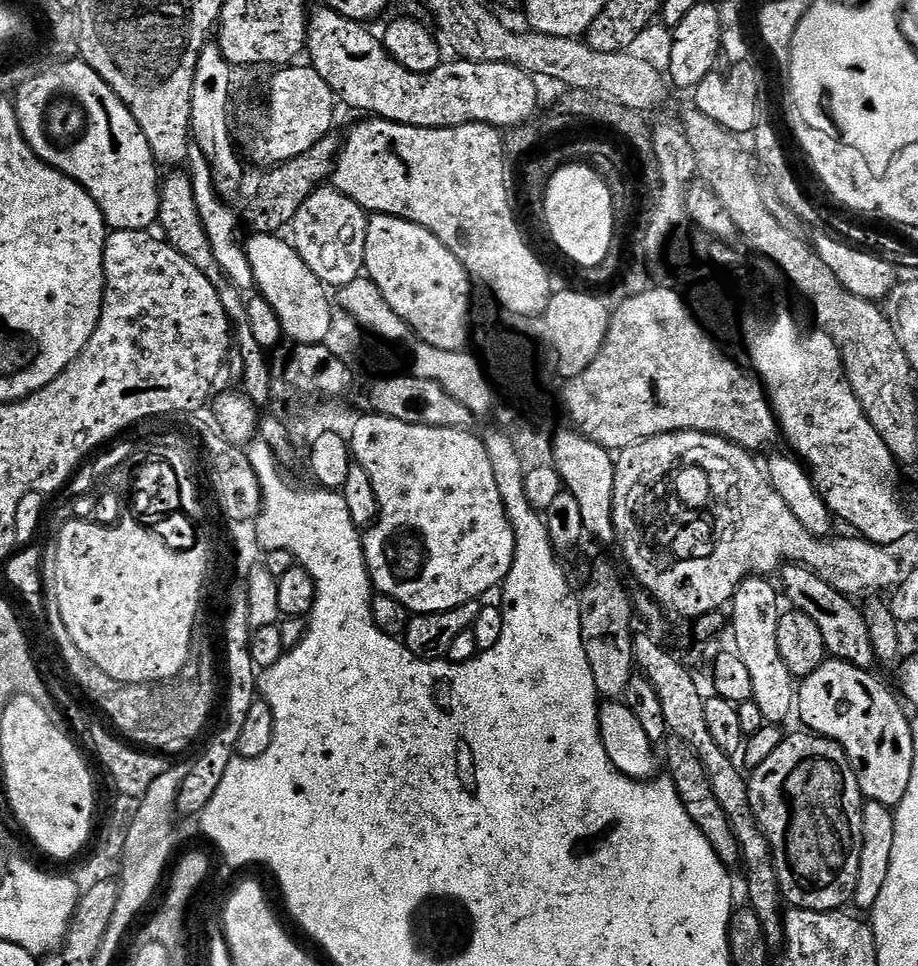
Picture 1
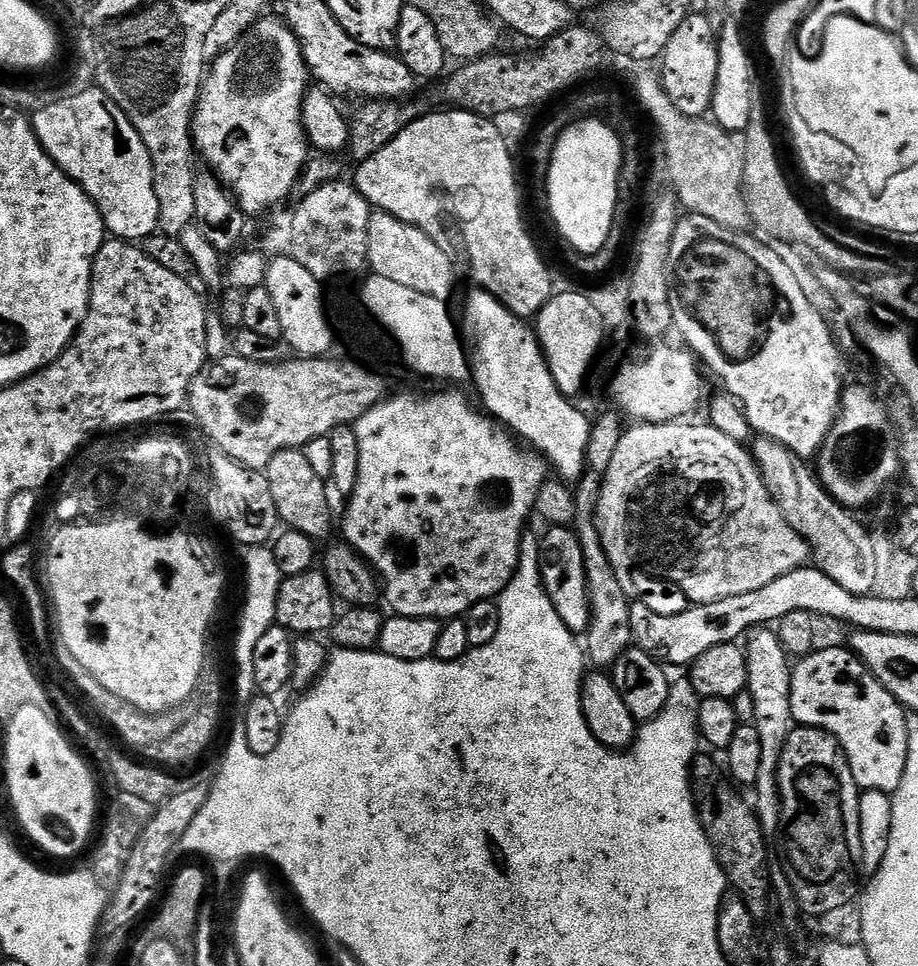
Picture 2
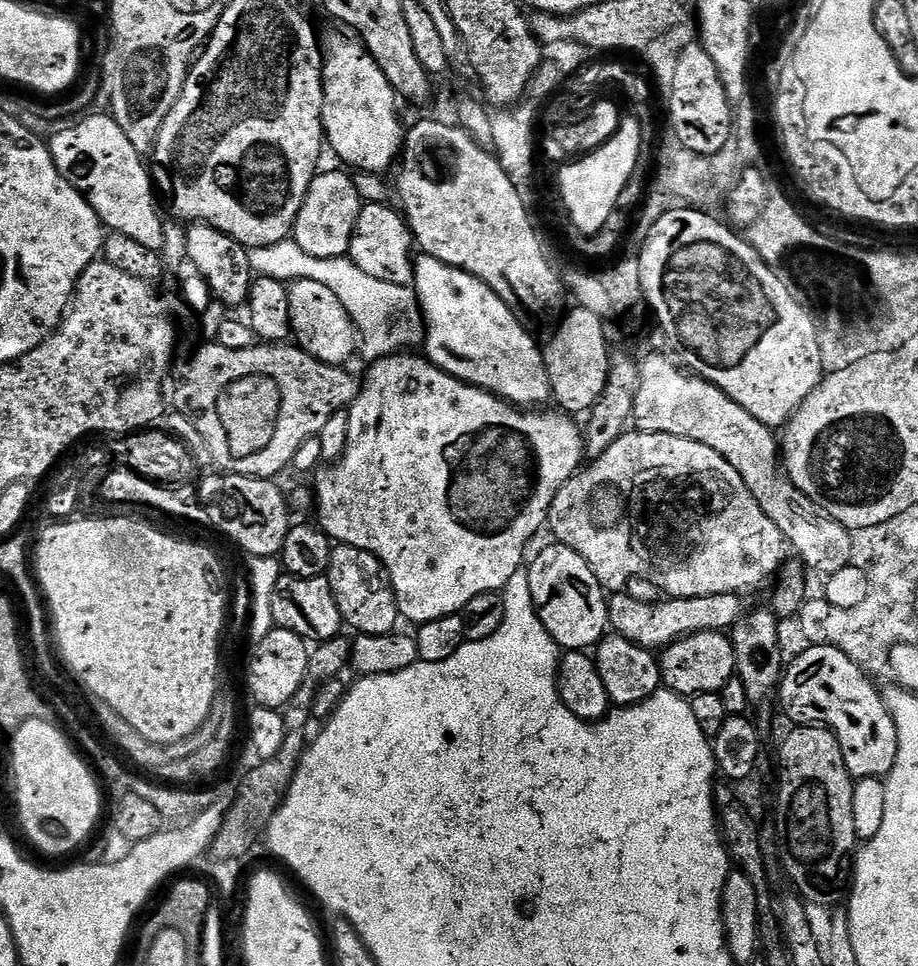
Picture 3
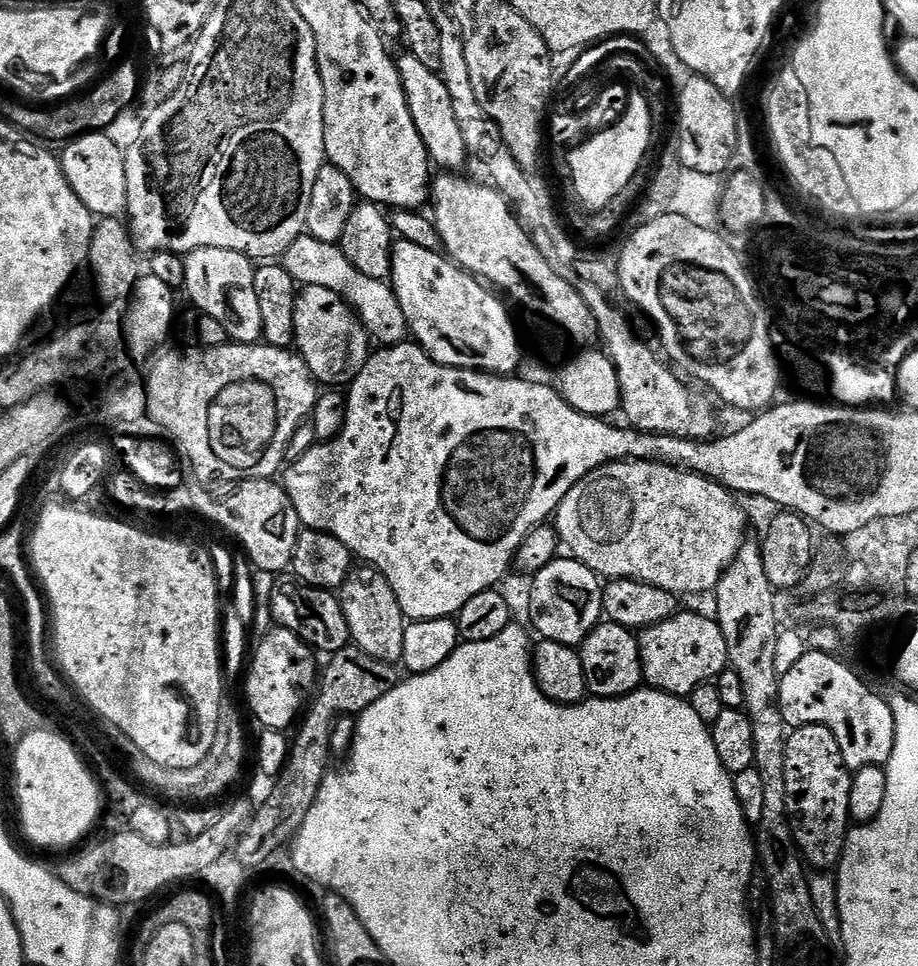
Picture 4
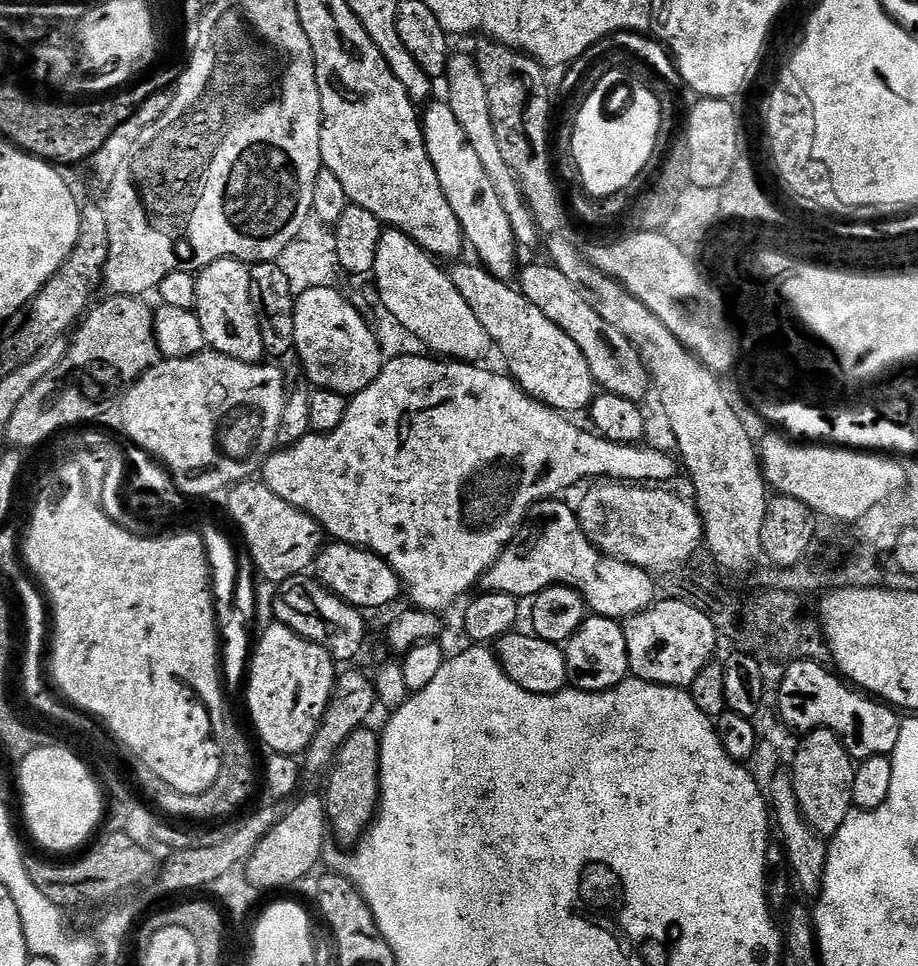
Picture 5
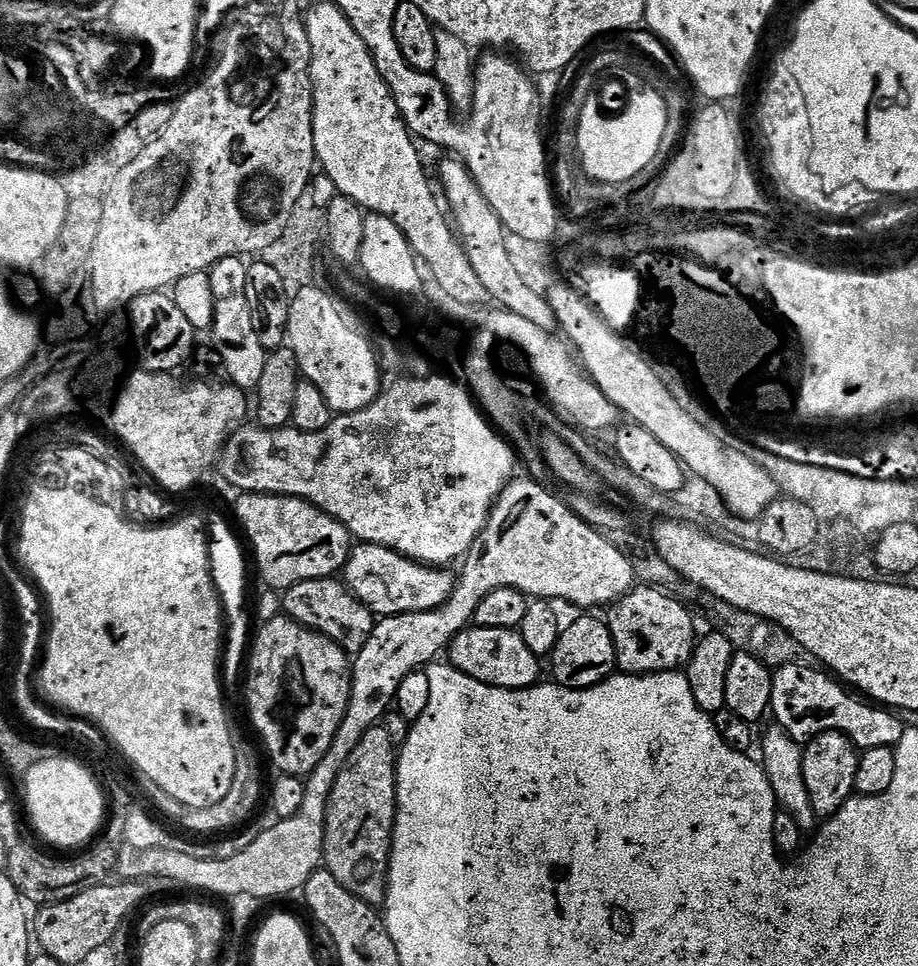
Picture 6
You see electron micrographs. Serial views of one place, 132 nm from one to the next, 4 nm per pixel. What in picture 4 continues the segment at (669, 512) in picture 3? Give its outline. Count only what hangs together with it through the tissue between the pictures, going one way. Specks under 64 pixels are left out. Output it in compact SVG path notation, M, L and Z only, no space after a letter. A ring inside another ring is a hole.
M625 460L623 462L609 462L602 468L588 473L568 491L566 498L557 506L554 513L554 531L559 543L568 547L567 555L578 560L590 570L596 572L598 577L613 580L638 580L641 584L649 584L667 592L683 594L683 592L711 593L718 586L724 572L732 565L734 558L740 553L740 548L746 543L744 536L744 512L740 504L729 489L723 484L692 470L681 470L671 464L662 464L655 460Z

